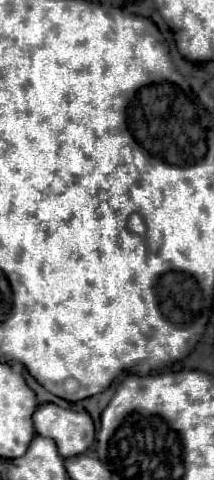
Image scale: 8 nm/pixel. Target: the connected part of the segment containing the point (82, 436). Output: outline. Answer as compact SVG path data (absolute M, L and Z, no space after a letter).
M43 403L33 415L33 423L37 435L55 439L63 457L85 453L95 439L95 425L87 411L71 411L55 403Z

